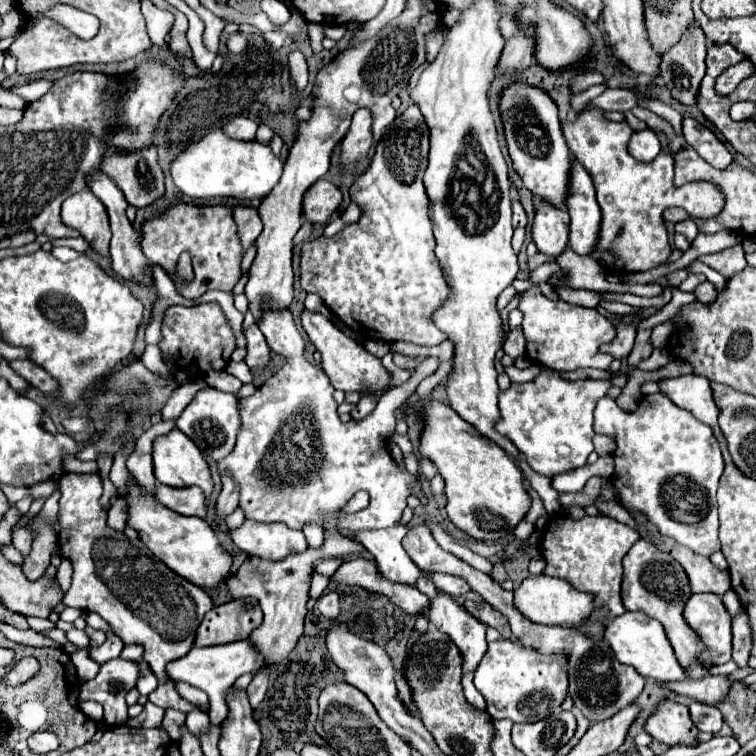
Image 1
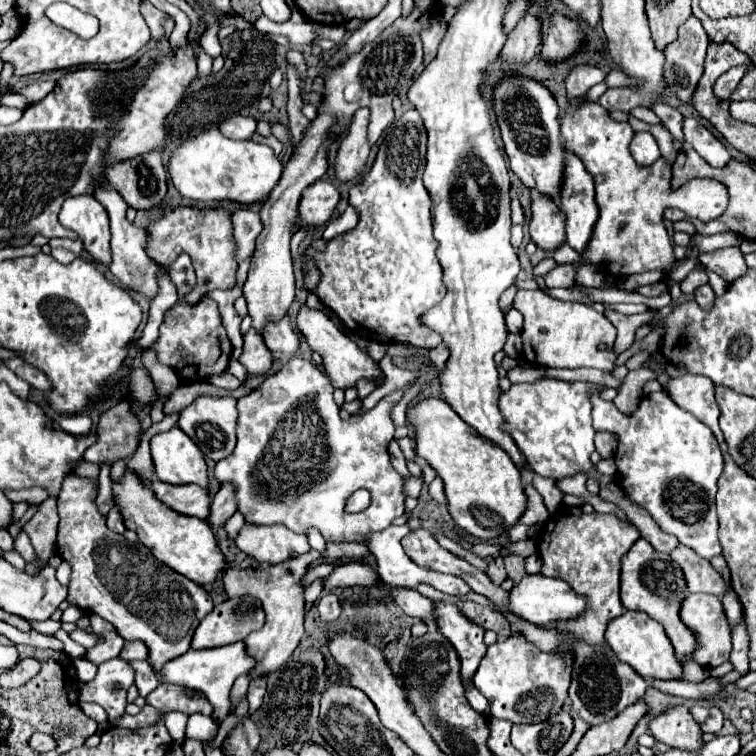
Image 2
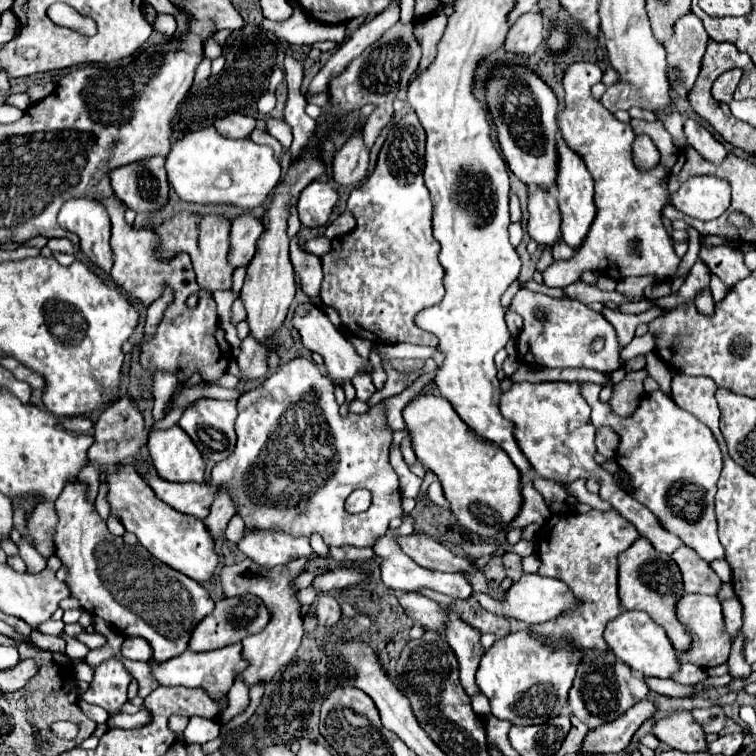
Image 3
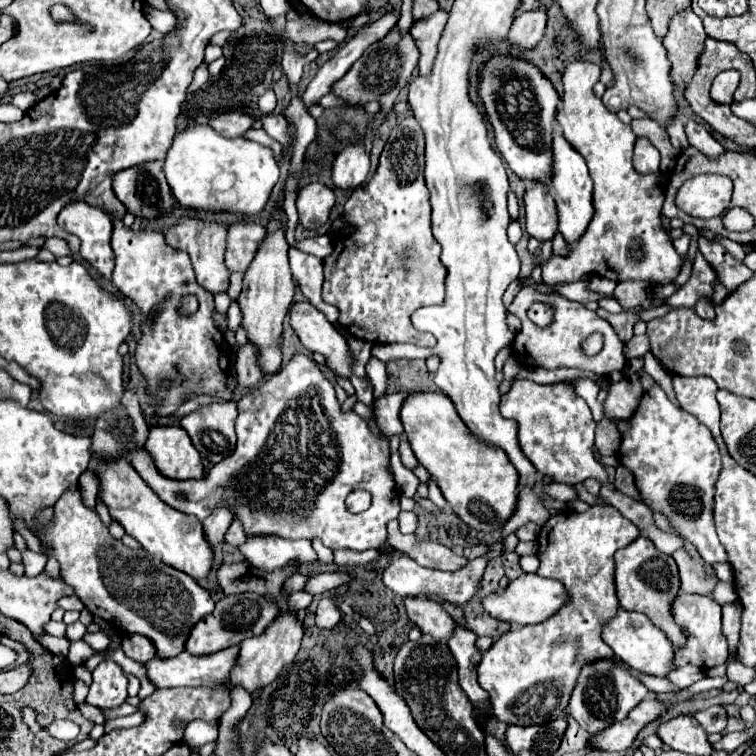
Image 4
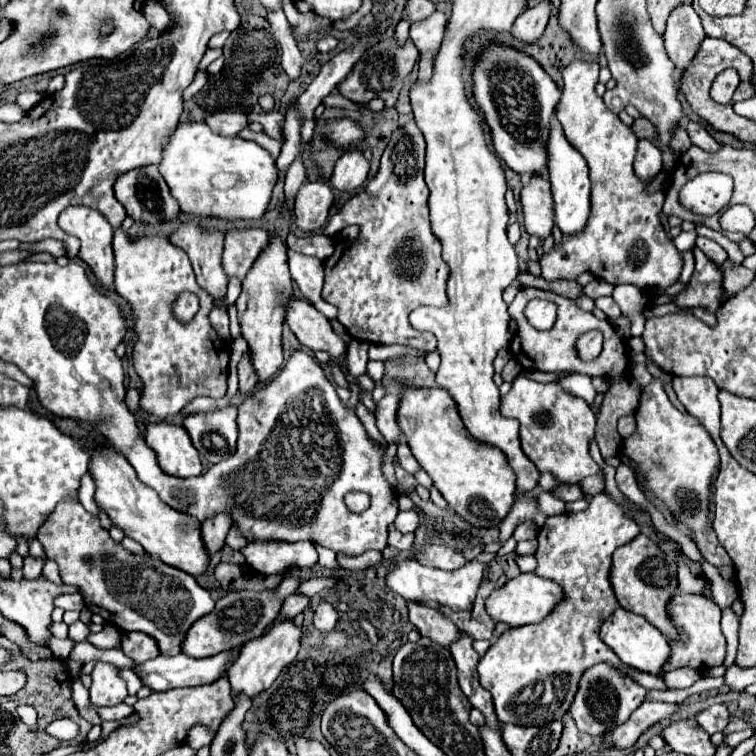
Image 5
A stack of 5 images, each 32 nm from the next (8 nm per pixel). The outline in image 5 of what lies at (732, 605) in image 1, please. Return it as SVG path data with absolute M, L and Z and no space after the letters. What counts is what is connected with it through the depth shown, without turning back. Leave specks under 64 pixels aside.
M731 607L722 611L721 630L727 642L726 658L723 662L726 669L735 662L737 655L739 623L740 619Z

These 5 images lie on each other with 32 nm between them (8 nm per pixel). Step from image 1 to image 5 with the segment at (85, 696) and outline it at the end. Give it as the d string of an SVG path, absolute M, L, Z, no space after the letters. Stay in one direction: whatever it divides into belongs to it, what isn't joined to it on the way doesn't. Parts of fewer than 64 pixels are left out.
M98 662L92 670L90 704L92 706L118 706L128 696L126 682L114 664Z

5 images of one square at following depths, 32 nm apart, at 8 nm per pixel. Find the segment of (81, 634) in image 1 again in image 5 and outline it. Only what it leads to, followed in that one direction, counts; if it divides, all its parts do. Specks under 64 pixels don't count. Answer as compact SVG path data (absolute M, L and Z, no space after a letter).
M106 624L98 634L90 634L86 640L98 648L118 648L120 646L120 630L112 624Z

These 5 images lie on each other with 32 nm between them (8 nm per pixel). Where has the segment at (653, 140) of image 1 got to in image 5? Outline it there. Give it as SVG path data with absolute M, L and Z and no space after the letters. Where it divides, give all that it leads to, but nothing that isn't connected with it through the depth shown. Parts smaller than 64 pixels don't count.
M646 138L638 140L638 150L634 158L634 172L642 178L654 178L662 170L660 150Z

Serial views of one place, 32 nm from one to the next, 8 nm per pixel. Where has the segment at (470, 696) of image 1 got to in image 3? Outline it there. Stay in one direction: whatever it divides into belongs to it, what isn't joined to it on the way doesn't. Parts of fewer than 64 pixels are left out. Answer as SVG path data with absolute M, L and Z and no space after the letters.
M484 695L470 697L470 700L474 712L479 716L488 717L491 714L489 700Z

